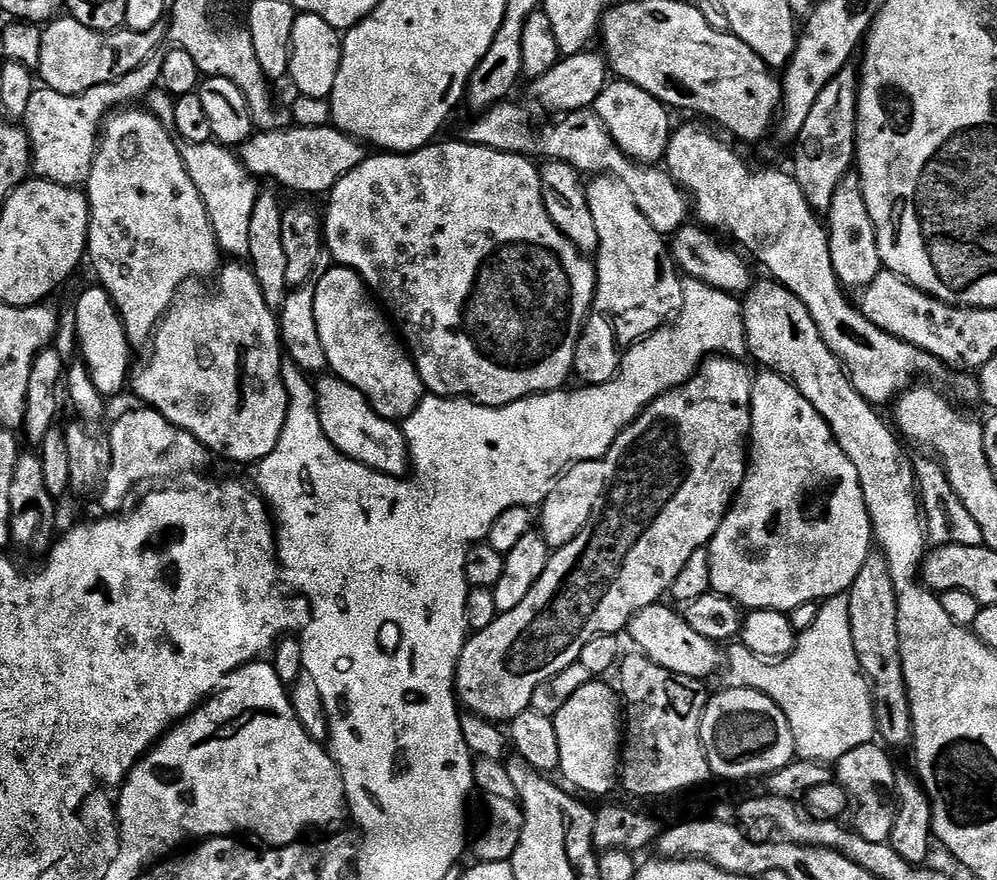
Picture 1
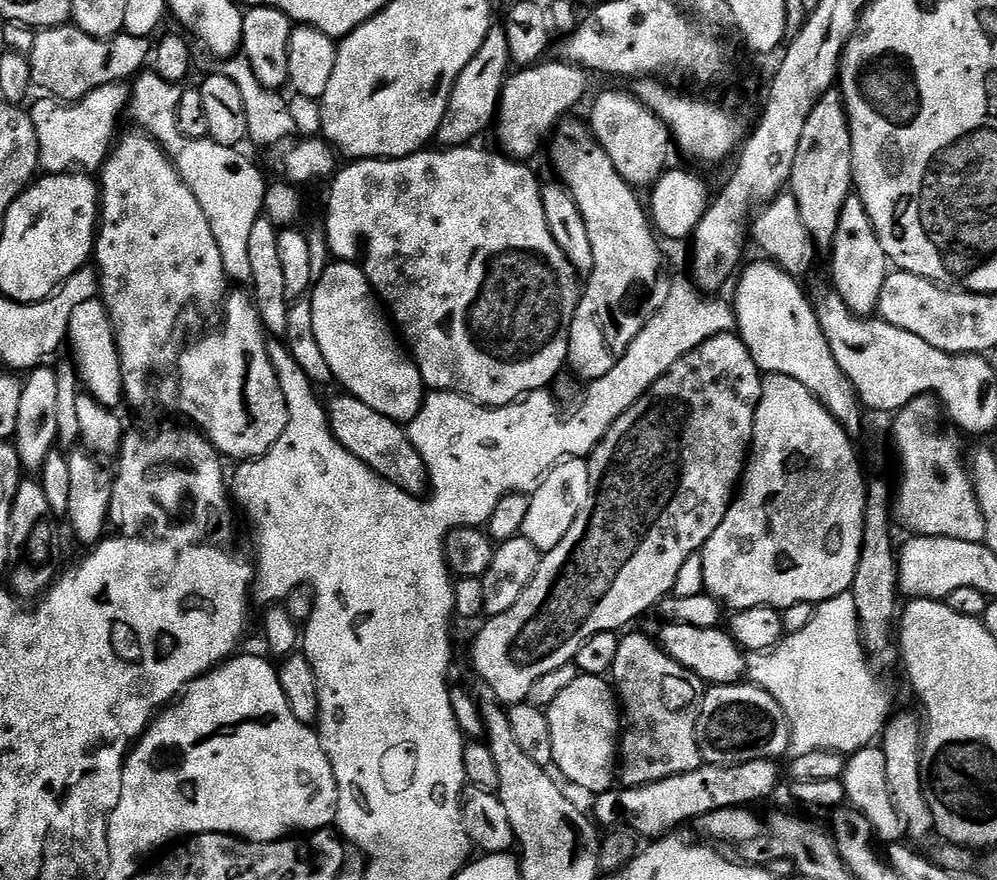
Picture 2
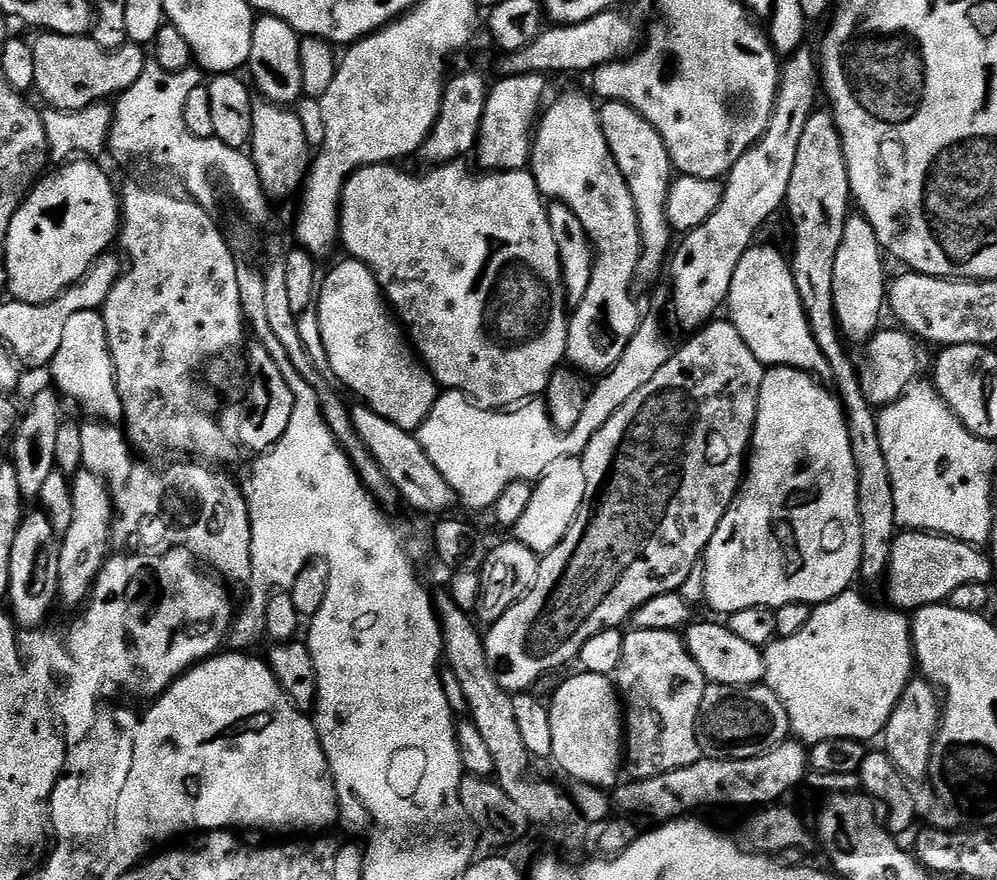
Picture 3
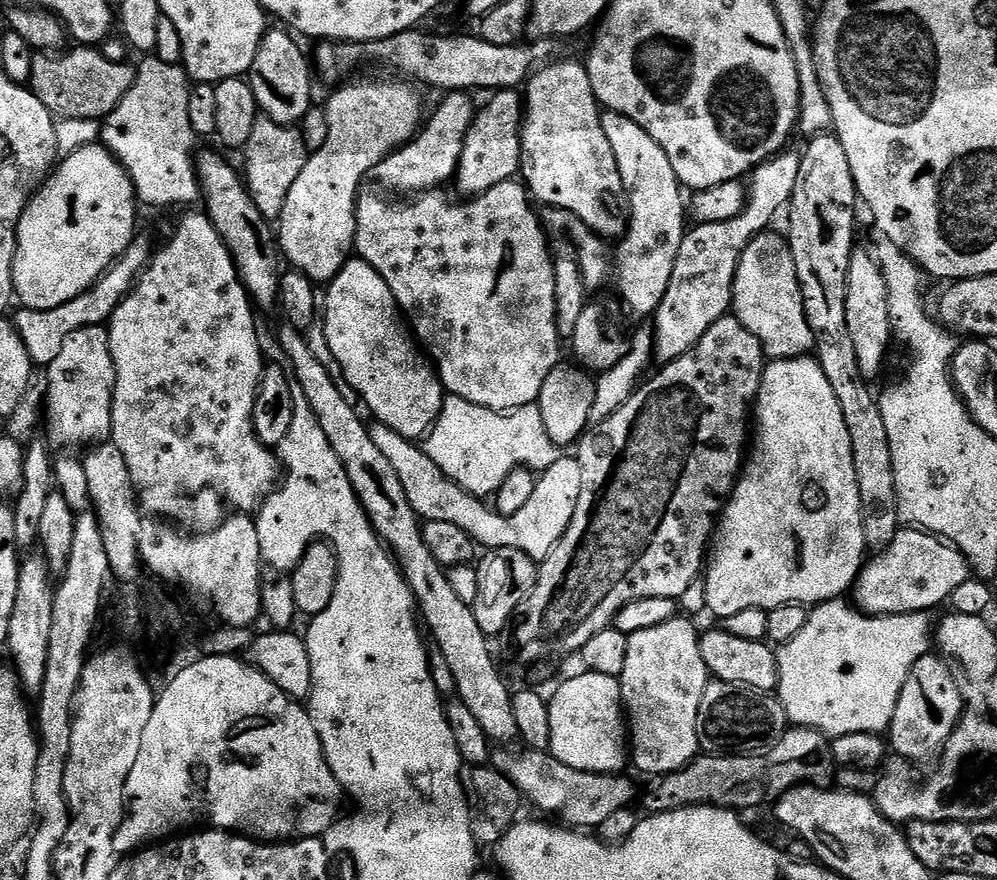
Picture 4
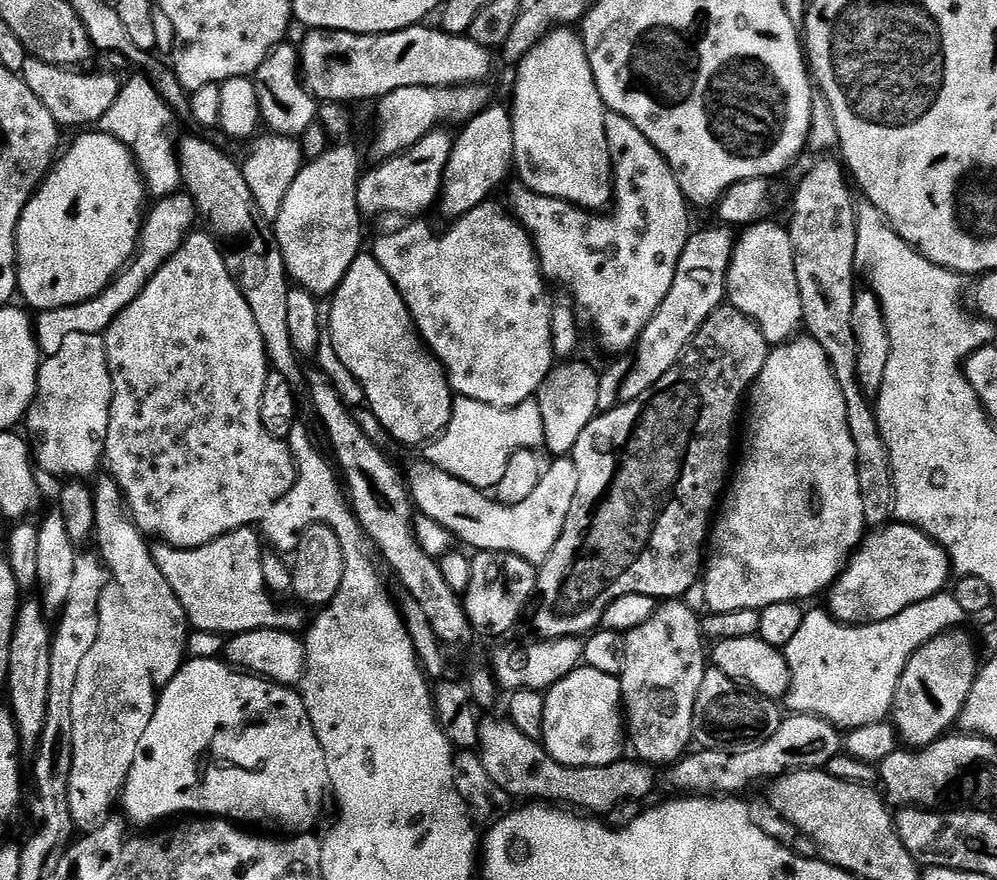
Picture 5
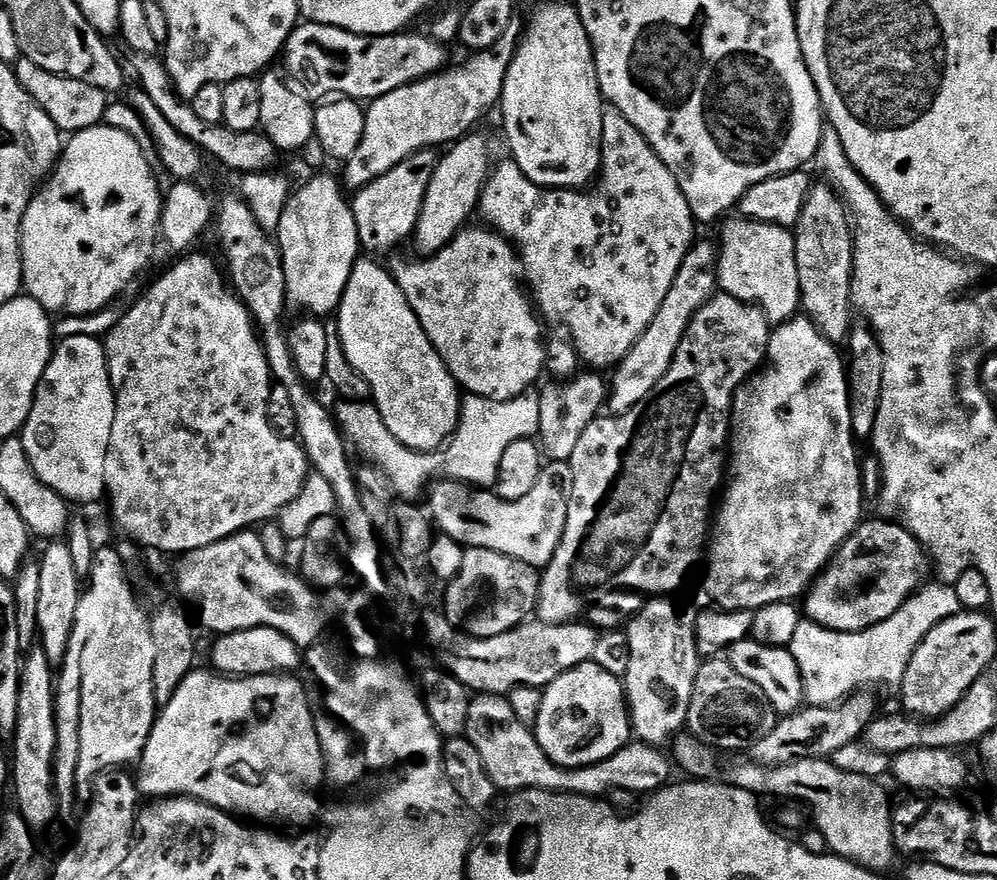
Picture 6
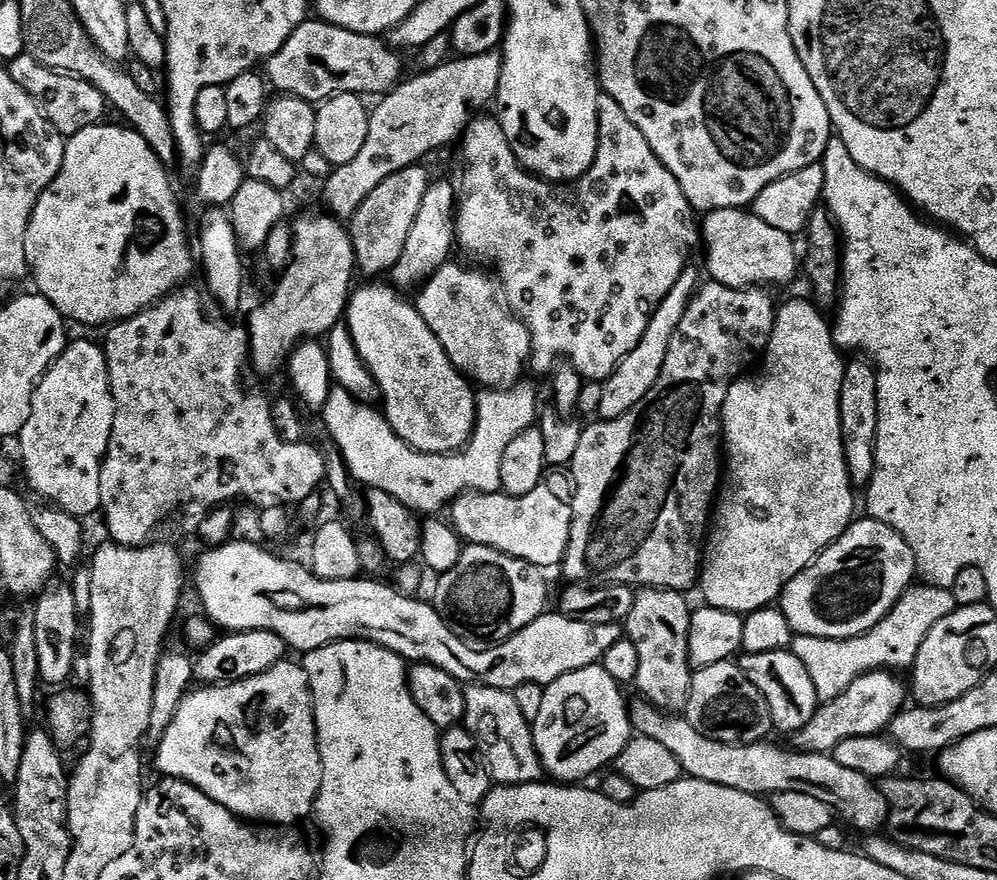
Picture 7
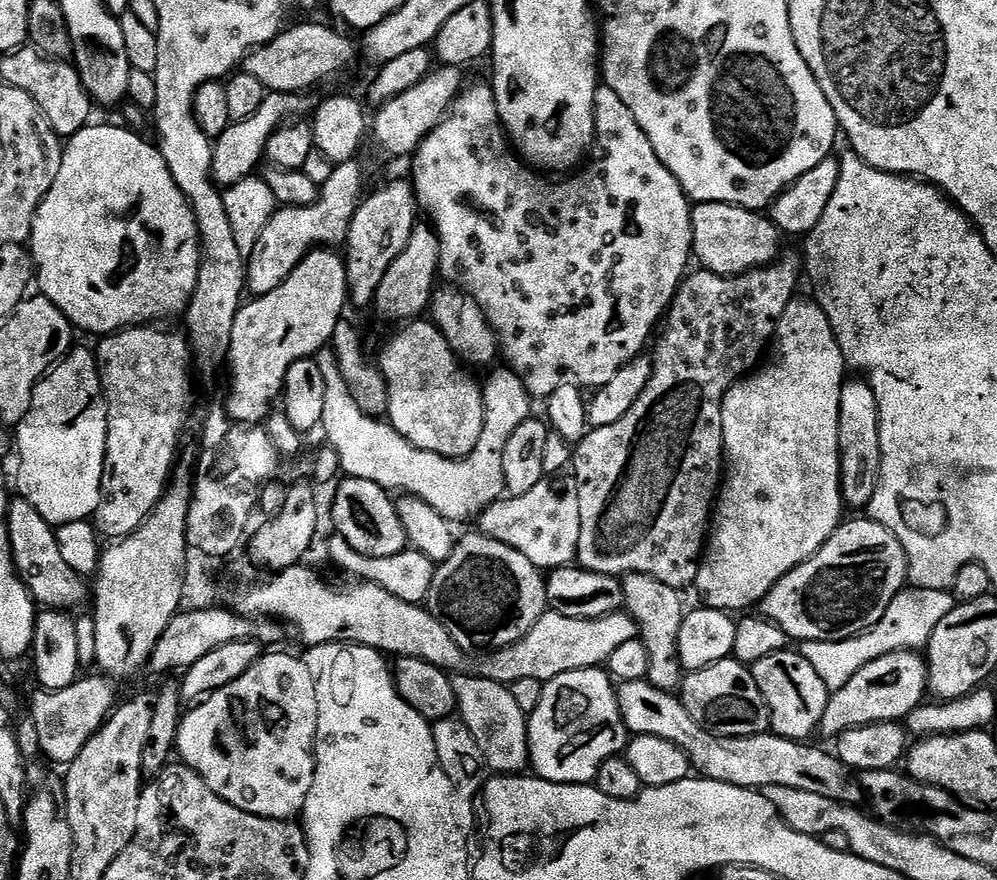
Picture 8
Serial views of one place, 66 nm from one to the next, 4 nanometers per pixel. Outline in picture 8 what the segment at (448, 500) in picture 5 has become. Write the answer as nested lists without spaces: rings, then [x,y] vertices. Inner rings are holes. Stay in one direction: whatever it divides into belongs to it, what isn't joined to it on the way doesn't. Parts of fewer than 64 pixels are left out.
[[[542,482],[521,496],[495,500],[478,517],[479,531],[498,542],[526,554],[541,570],[567,568],[576,560],[582,518],[576,489],[571,483]]]

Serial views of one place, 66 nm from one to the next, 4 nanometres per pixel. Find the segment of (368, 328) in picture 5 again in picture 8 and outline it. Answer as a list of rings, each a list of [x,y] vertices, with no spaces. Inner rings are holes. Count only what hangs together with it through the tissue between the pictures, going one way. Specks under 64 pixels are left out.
[[[417,318],[405,323],[404,328],[384,348],[378,361],[378,368],[384,373],[388,383],[387,419],[413,444],[422,450],[433,451],[434,454],[459,458],[469,456],[478,446],[478,438],[482,438],[484,425],[484,393],[479,383],[468,377],[465,365],[453,352],[435,324],[424,318]]]

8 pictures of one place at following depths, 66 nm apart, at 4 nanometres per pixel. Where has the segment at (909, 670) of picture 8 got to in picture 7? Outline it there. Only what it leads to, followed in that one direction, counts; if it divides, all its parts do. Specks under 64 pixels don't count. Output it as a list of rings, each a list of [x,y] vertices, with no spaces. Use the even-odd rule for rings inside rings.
[[[877,670],[854,678],[854,682],[850,682],[850,686],[838,694],[838,698],[821,703],[814,718],[810,718],[810,722],[806,722],[806,726],[791,737],[791,747],[797,752],[831,754],[838,742],[846,742],[846,738],[881,735],[908,700],[905,681],[903,684],[896,676],[899,675],[892,670]]]

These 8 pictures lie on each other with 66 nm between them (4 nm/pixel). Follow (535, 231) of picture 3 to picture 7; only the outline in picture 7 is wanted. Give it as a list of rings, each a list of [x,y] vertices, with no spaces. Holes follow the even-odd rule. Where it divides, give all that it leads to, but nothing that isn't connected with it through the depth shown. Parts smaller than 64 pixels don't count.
[[[449,262],[442,265],[434,275],[424,281],[418,292],[420,297],[415,297],[415,306],[422,314],[426,326],[434,330],[434,338],[442,342],[442,350],[446,350],[450,362],[454,362],[459,372],[471,378],[477,385],[484,384],[485,389],[511,386],[523,377],[520,375],[523,374],[524,368],[526,372],[526,365],[532,354],[532,337],[528,333],[528,328],[508,307],[493,277],[491,280],[486,273],[479,272],[484,271],[479,267],[456,263]]]

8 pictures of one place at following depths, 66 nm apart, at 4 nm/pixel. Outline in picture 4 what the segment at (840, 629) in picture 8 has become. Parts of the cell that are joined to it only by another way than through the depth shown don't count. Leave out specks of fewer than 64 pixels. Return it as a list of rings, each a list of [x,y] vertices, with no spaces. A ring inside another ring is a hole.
[[[903,527],[896,532],[894,542],[886,550],[875,553],[860,569],[856,578],[854,604],[866,616],[906,616],[910,612],[928,612],[951,599],[954,590],[971,577],[968,560],[955,547],[941,537],[923,529]]]

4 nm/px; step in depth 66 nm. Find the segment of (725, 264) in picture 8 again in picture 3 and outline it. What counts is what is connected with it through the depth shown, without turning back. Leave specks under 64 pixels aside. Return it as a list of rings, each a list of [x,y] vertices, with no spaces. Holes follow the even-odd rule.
[[[759,244],[742,254],[738,270],[734,270],[734,278],[730,282],[726,312],[732,325],[738,334],[742,334],[746,346],[750,346],[760,364],[774,368],[797,368],[811,372],[817,378],[831,377],[832,370],[822,350],[818,350],[818,342],[804,313],[789,257],[768,244]]]

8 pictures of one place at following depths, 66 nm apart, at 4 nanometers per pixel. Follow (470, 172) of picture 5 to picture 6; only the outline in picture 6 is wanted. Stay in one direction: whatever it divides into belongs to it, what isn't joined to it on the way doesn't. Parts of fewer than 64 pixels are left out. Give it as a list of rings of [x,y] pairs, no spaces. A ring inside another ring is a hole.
[[[469,134],[463,140],[455,141],[436,162],[436,169],[430,178],[426,198],[422,204],[422,214],[416,223],[414,241],[424,256],[433,256],[446,247],[469,223],[468,220],[479,209],[480,195],[488,177],[492,175],[494,159],[492,148],[484,136]]]

